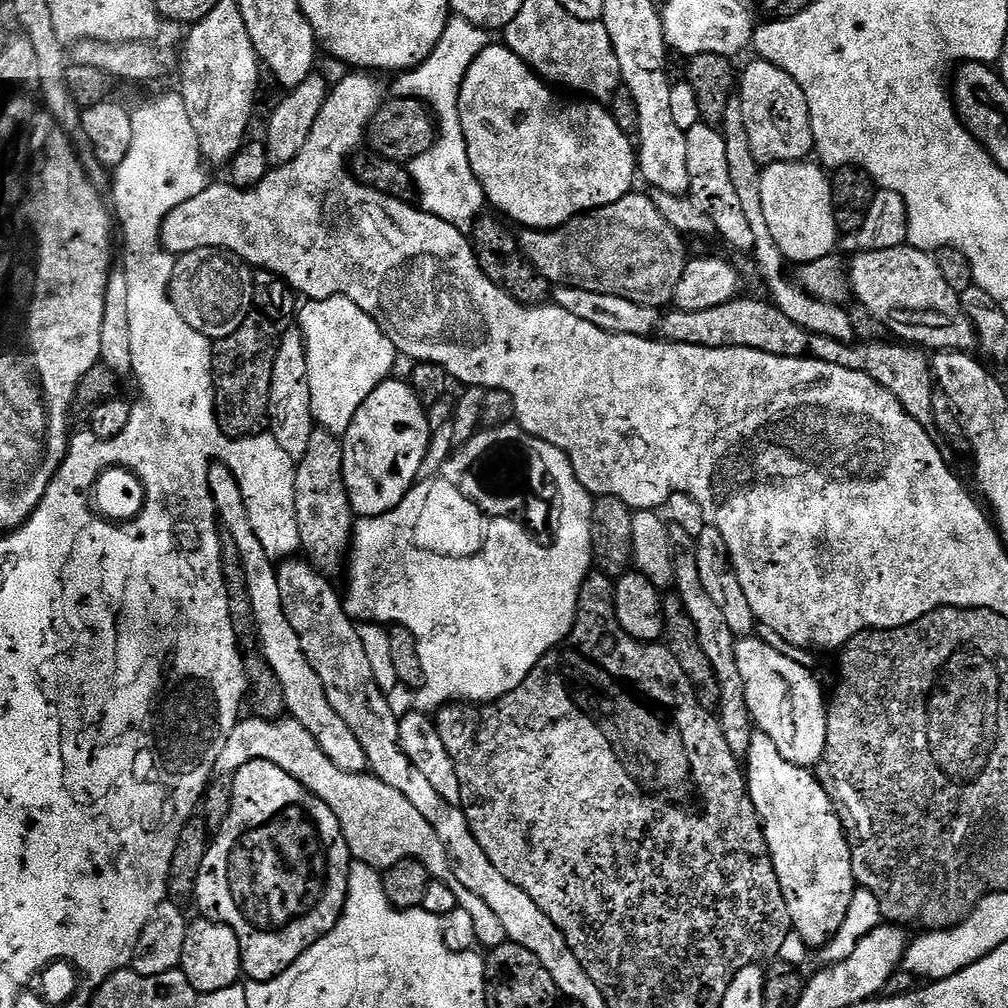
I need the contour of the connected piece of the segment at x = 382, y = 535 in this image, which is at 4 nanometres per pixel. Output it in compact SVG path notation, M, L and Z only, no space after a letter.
M518 424L498 427L494 430L494 434L489 436L492 437L477 448L474 446L475 443L469 442L459 450L453 451L448 461L440 468L440 472L434 478L420 480L394 510L381 516L357 519L352 529L350 555L346 560L348 593L345 591L342 596L344 608L353 621L371 622L381 626L399 626L410 630L410 634L414 634L418 642L418 656L424 672L424 684L404 694L408 696L394 696L394 694L388 696L388 705L394 710L397 718L407 712L435 714L445 704L453 702L483 704L513 692L528 677L530 670L534 670L536 663L572 631L576 622L581 586L594 568L592 551L594 497L591 492L584 489L582 482L578 482L569 456L556 446L550 446L550 442L531 435Z

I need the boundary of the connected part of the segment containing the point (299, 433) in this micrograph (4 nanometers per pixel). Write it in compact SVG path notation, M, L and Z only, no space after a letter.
M292 326L288 333L279 337L273 364L272 385L269 390L267 419L272 422L270 433L286 453L296 462L306 454L314 431L310 402L310 378L306 362L306 340L299 327Z

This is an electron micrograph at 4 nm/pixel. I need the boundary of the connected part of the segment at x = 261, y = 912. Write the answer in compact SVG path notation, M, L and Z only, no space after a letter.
M263 762L247 764L232 776L232 789L233 809L230 810L230 816L226 818L220 832L215 833L214 839L209 843L206 858L202 858L202 870L198 870L194 904L200 907L199 915L203 919L225 924L230 926L230 930L234 930L240 943L243 975L248 980L267 982L282 975L307 948L314 946L314 942L318 942L327 932L334 930L340 915L344 912L344 904L348 901L348 871L352 869L354 861L346 846L346 838L342 834L338 818L334 818L330 806L326 806L326 802L322 802L312 792L305 790L294 777L286 774L286 770Z

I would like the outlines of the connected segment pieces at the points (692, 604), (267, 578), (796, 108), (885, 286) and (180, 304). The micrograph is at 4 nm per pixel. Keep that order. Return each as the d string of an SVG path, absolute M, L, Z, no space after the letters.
M672 524L670 528L672 543L677 549L676 561L674 562L674 572L676 583L674 585L675 595L680 597L682 606L686 606L686 614L694 622L694 630L698 630L698 642L702 650L706 650L706 658L710 658L710 666L714 666L714 674L720 683L720 706L718 709L718 719L720 729L726 738L726 746L737 758L744 758L748 755L748 747L754 735L754 725L752 715L747 706L746 690L742 674L739 670L738 658L736 657L736 635L730 630L726 622L726 614L714 603L714 598L710 598L710 593L706 591L706 586L702 586L702 577L698 571L698 558L695 551L683 552L683 548L691 549L694 544L694 537L686 534L682 526Z
M216 462L209 467L208 485L210 494L214 498L219 523L227 539L238 546L238 554L242 558L240 569L244 571L244 581L250 594L250 606L254 610L256 634L260 637L260 651L264 653L266 662L270 662L282 686L287 715L297 720L315 738L318 746L322 746L326 758L334 762L334 766L347 772L367 773L370 767L366 750L362 750L362 742L354 738L354 730L350 730L350 726L346 726L346 722L338 718L334 706L330 706L326 698L326 690L318 674L314 674L302 650L302 642L298 642L298 634L294 634L294 626L290 626L290 618L286 618L286 610L282 610L282 593L278 590L277 565L267 556L258 534L254 532L254 527L250 524L250 515L247 513L237 479L226 465Z
M753 59L748 69L738 76L738 98L742 102L742 118L746 118L746 134L750 134L750 150L756 163L761 166L778 162L807 161L813 155L816 143L814 130L810 126L810 110L806 106L806 94L786 70L774 66L769 60Z
M911 246L873 252L860 250L857 253L852 260L851 291L855 299L856 296L860 299L857 300L859 307L867 310L891 335L893 332L897 341L936 352L972 352L977 347L976 328L962 306L960 294L955 293L943 277L935 255Z
M215 248L194 250L173 263L168 297L174 302L174 310L186 318L186 326L215 342L234 334L253 315L253 275L253 269L234 255Z

